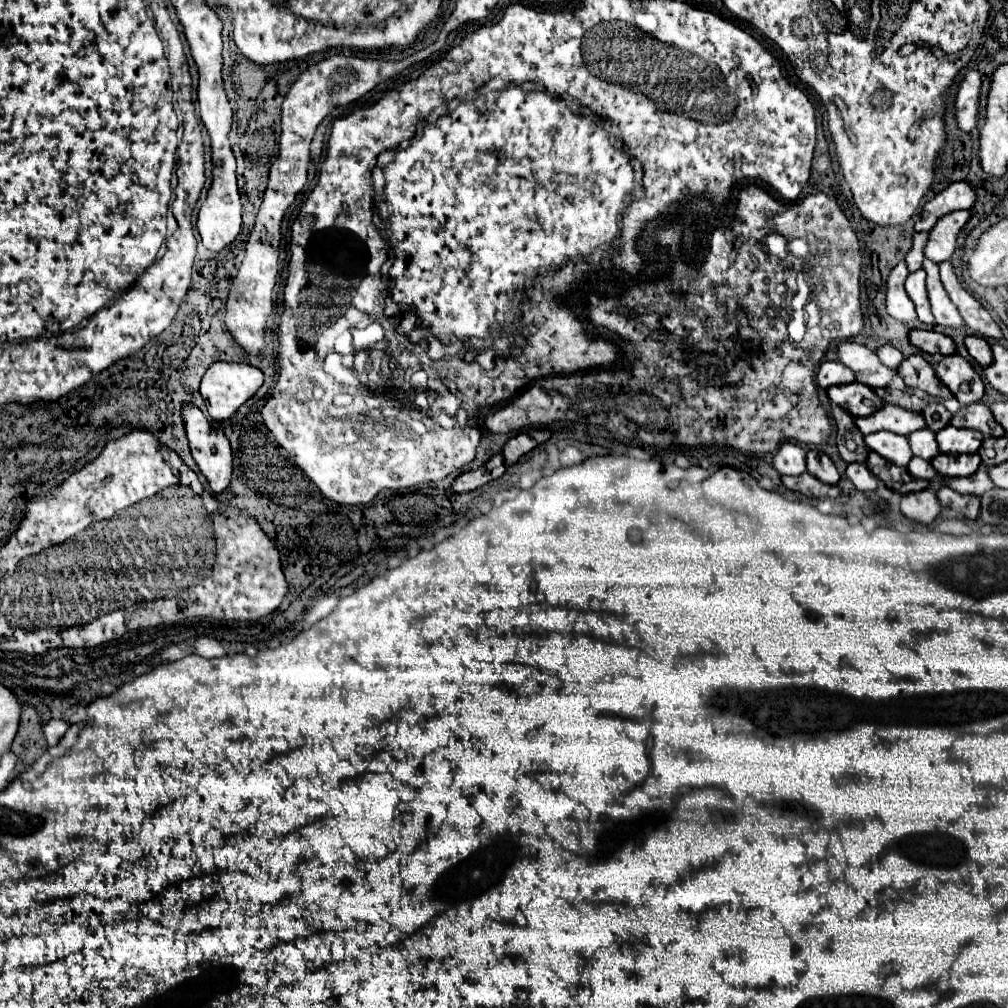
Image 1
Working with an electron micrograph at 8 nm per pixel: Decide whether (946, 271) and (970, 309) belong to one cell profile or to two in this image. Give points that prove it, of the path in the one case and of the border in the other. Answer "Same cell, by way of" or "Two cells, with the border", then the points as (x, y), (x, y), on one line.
Same cell, by way of (957, 291)

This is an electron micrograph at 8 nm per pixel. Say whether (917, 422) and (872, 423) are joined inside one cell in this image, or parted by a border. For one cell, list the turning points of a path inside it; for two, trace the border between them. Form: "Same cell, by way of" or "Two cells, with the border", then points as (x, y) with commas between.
Same cell, by way of (902, 426)

